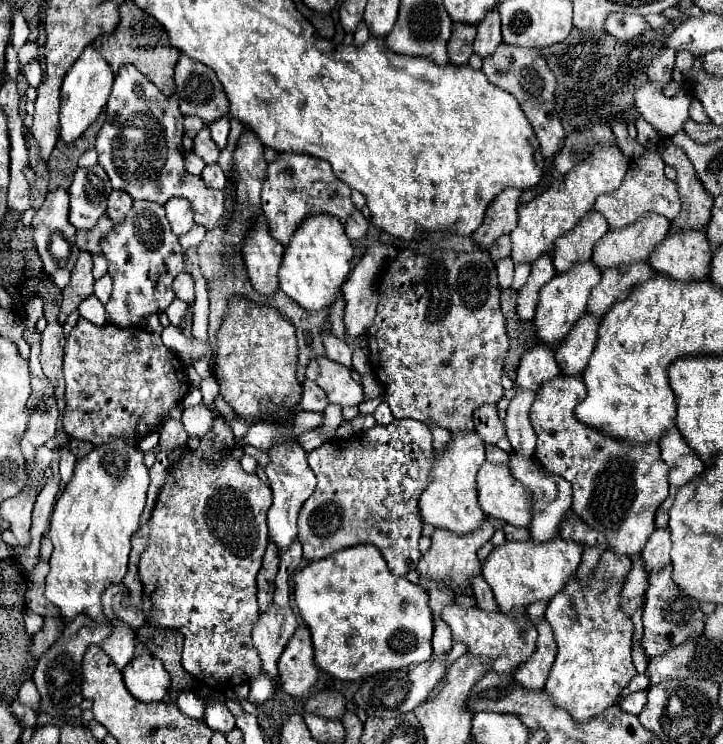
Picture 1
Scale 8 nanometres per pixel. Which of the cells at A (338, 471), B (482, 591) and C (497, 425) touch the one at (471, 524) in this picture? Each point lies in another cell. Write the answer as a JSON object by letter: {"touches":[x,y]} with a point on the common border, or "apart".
{"A":{"touches":[425,488]},"B":"apart","C":{"touches":[480,436]}}

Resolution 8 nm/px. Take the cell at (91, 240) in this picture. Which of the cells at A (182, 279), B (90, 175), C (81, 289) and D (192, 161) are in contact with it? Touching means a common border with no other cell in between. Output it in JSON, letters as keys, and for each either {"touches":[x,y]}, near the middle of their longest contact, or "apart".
{"A":"apart","B":{"touches":[94,225]},"C":{"touches":[86,250]},"D":"apart"}

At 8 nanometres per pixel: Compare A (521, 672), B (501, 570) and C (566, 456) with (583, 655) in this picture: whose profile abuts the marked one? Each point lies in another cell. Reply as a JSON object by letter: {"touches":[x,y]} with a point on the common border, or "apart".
{"A":{"touches":[556,648]},"B":{"touches":[561,588]},"C":{"touches":[618,552]}}

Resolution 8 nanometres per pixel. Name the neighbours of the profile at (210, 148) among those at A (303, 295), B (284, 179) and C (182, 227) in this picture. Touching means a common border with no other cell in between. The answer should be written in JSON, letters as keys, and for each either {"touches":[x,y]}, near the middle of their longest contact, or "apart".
{"A":"apart","B":"apart","C":"apart"}

